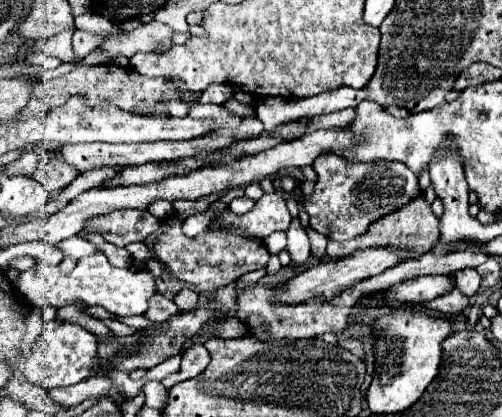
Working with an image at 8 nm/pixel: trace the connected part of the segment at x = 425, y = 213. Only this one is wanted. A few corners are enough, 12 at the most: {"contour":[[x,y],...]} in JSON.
{"contour":[[425,198],[387,214],[347,242],[327,258],[377,246],[417,260],[439,242],[439,218]]}

